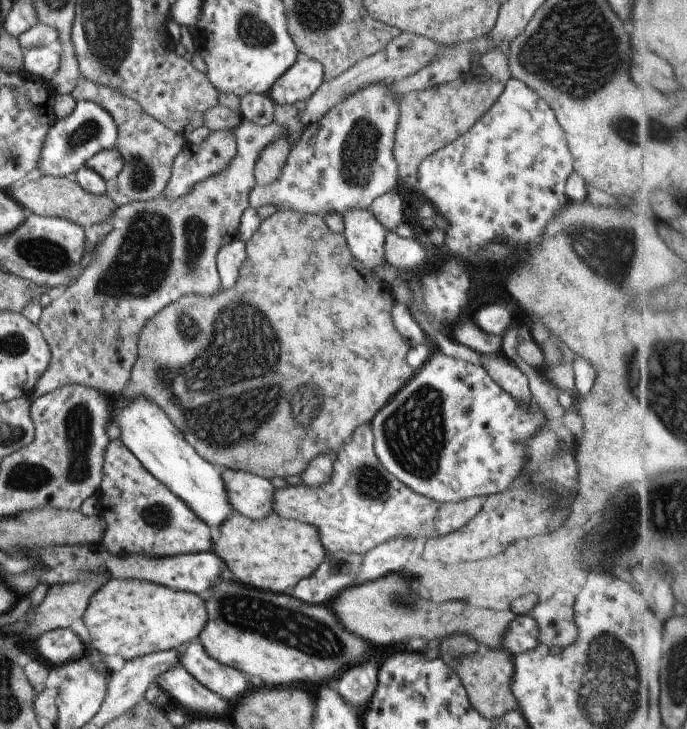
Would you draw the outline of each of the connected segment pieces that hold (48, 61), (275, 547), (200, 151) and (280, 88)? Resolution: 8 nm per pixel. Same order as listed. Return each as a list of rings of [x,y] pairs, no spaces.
[[[48,46],[28,47],[24,52],[23,70],[34,77],[50,81],[57,75],[59,66],[59,52]]]
[[[233,510],[219,526],[215,536],[217,540],[213,541],[213,553],[225,562],[225,566],[240,583],[273,593],[290,595],[303,578],[309,577],[319,567],[328,553],[320,542],[319,532],[315,526],[294,519],[283,519],[274,511],[265,514],[264,518],[251,519]]]
[[[211,131],[198,144],[187,142],[173,162],[171,177],[169,178],[167,188],[164,190],[164,196],[168,199],[175,199],[188,193],[197,182],[219,173],[223,168],[226,168],[236,156],[236,153],[237,144],[235,134],[230,131]]]
[[[299,55],[296,62],[269,88],[268,96],[281,105],[307,101],[324,81],[320,62]]]

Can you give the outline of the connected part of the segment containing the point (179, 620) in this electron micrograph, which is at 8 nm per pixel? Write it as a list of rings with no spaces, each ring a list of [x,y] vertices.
[[[110,578],[91,596],[81,619],[88,630],[91,648],[104,656],[118,655],[129,661],[156,651],[178,650],[200,636],[207,618],[205,602],[200,595],[136,579]]]

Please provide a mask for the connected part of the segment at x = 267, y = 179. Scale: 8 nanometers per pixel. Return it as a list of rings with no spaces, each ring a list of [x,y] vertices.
[[[286,137],[279,138],[258,157],[255,164],[255,184],[258,187],[270,186],[282,173],[291,145]]]

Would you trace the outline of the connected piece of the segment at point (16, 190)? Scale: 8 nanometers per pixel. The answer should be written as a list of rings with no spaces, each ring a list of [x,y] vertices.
[[[74,175],[66,177],[29,177],[19,184],[12,185],[7,192],[26,209],[27,213],[65,218],[82,228],[106,222],[119,207],[114,203],[114,200],[104,193],[95,195],[84,190]]]

